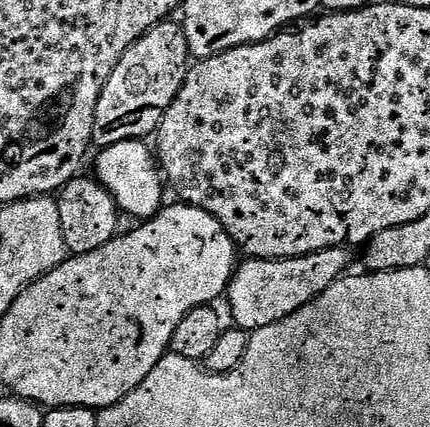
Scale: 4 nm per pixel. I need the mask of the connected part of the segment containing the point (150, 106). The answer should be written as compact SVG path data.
M164 22L156 25L127 52L124 59L113 70L109 82L103 87L99 98L99 109L95 115L100 129L111 128L138 112L166 110L179 97L183 83L187 81L191 51L182 27L178 23Z

